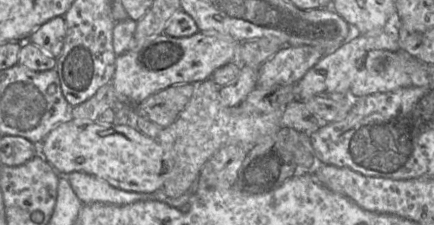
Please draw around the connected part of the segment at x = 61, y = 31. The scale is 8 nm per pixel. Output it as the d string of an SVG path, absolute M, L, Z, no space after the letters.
M58 16L34 30L27 42L57 58L63 49L65 36L65 19L62 16Z

